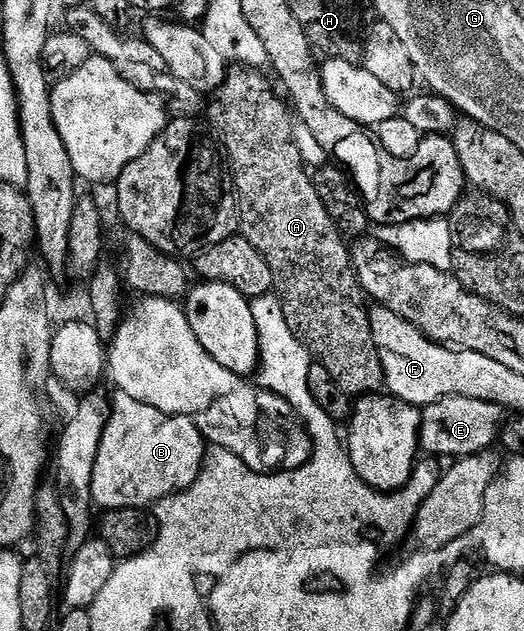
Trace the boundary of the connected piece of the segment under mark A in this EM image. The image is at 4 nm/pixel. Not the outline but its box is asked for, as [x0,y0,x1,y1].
[209,65,385,397]

